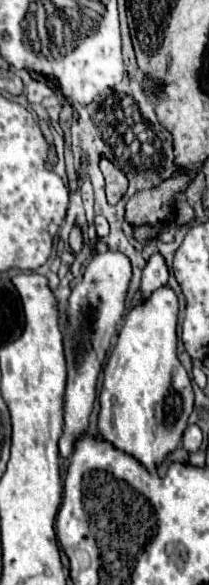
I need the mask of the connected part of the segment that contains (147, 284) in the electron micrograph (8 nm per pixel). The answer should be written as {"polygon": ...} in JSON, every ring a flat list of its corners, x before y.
{"polygon":[[154,253,150,257,150,261,146,263,146,269,142,273,142,283,140,283,140,293,142,293,142,301,150,299,150,295,158,289,164,287,168,281,168,267,166,261,160,253]]}

